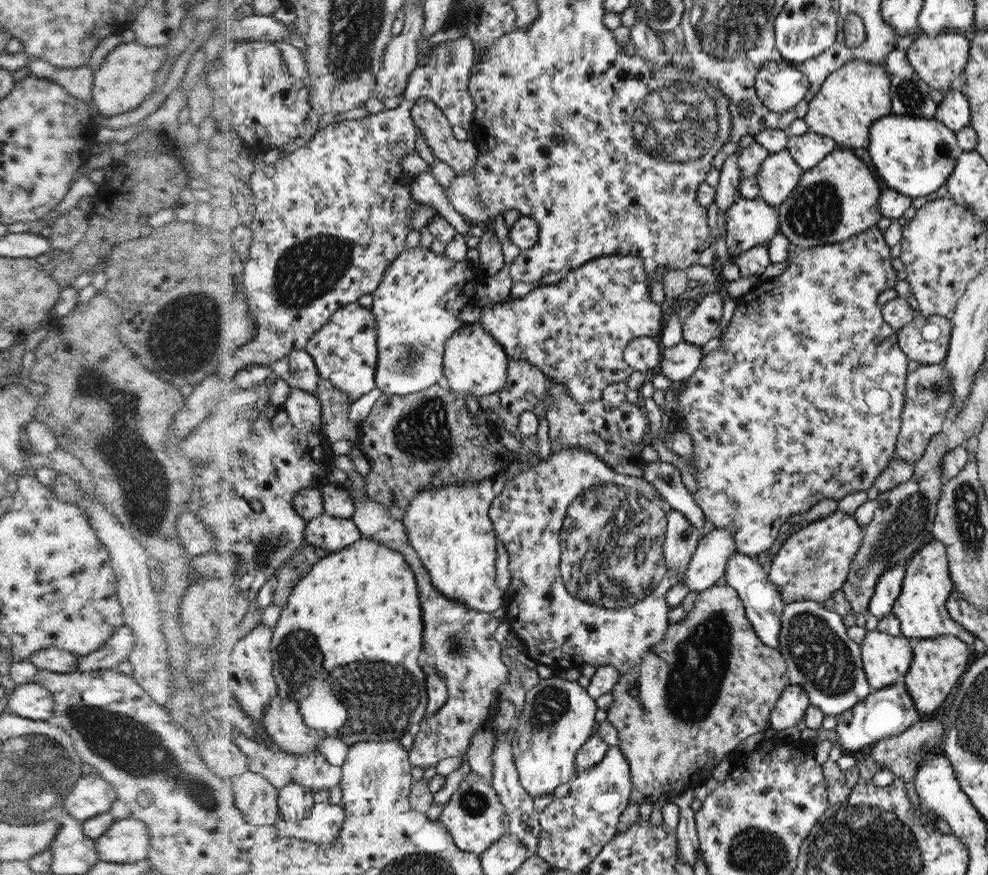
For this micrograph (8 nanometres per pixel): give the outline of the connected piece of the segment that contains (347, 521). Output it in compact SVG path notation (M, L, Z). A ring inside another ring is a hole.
M328 513L309 521L307 526L307 544L327 548L332 553L352 546L363 535L353 518L340 518Z

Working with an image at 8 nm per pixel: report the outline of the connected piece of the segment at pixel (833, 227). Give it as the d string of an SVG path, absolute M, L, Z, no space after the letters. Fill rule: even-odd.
M837 148L814 168L804 172L793 194L776 208L780 212L780 233L792 245L814 248L849 241L878 226L880 182L862 160L859 152Z

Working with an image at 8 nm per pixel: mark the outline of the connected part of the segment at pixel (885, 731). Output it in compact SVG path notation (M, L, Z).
M898 680L894 685L872 692L854 708L838 716L833 745L838 744L846 754L859 755L880 740L900 734L912 724L922 722L923 717L916 711L905 684Z

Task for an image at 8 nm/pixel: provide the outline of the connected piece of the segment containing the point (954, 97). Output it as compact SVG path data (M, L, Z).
M954 86L944 91L944 97L937 105L934 117L955 132L969 125L971 121L969 100L960 88Z

